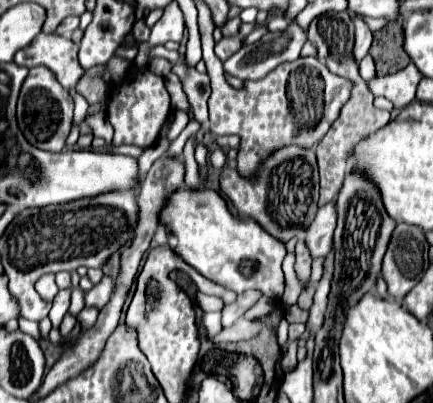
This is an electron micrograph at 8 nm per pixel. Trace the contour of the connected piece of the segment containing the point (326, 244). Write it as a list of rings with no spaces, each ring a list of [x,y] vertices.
[[[329,202],[319,208],[313,224],[307,228],[303,240],[309,248],[311,258],[321,258],[331,250],[333,244],[333,230],[337,222],[337,212],[335,212],[335,202]]]

